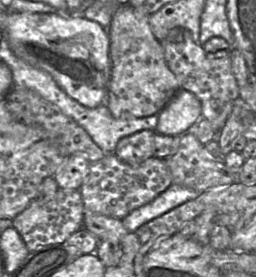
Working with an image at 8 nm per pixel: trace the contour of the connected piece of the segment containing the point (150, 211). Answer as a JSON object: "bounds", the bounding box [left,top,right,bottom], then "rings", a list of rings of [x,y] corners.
{"bounds":[122,184,199,232],"rings":[[[171,184],[153,201],[135,209],[122,219],[122,224],[129,232],[135,231],[145,223],[160,217],[187,201],[195,199],[199,194],[195,190],[178,184]]]}

